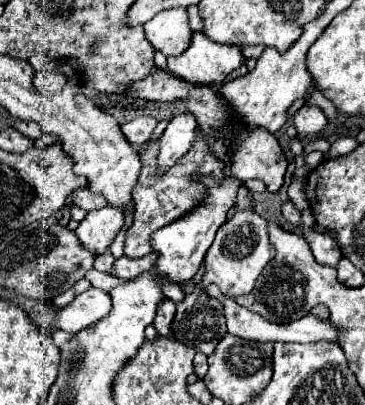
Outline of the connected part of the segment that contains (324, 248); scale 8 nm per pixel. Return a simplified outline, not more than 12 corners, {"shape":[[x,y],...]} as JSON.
{"shape":[[303,211],[309,241],[317,263],[337,267],[341,249],[331,235],[313,229],[311,211]]}

